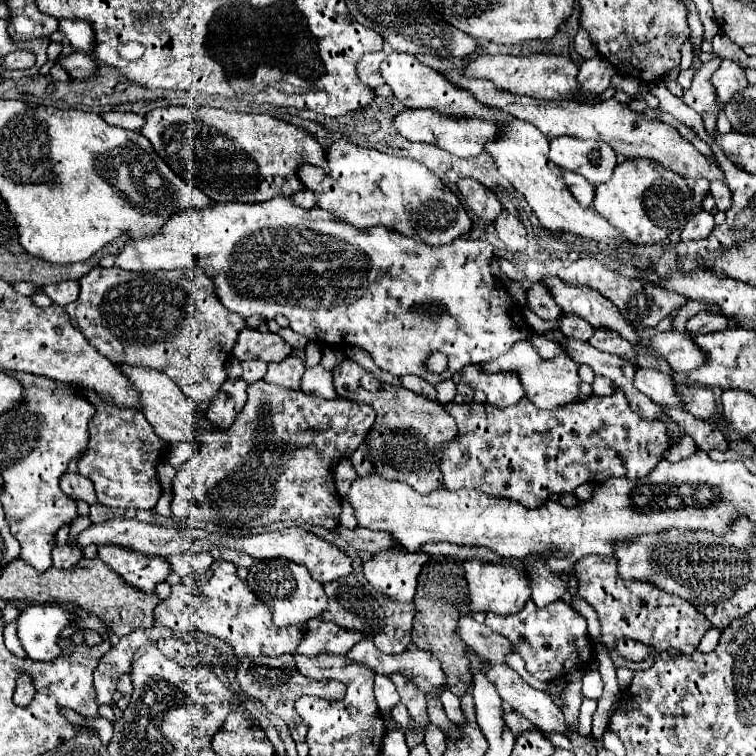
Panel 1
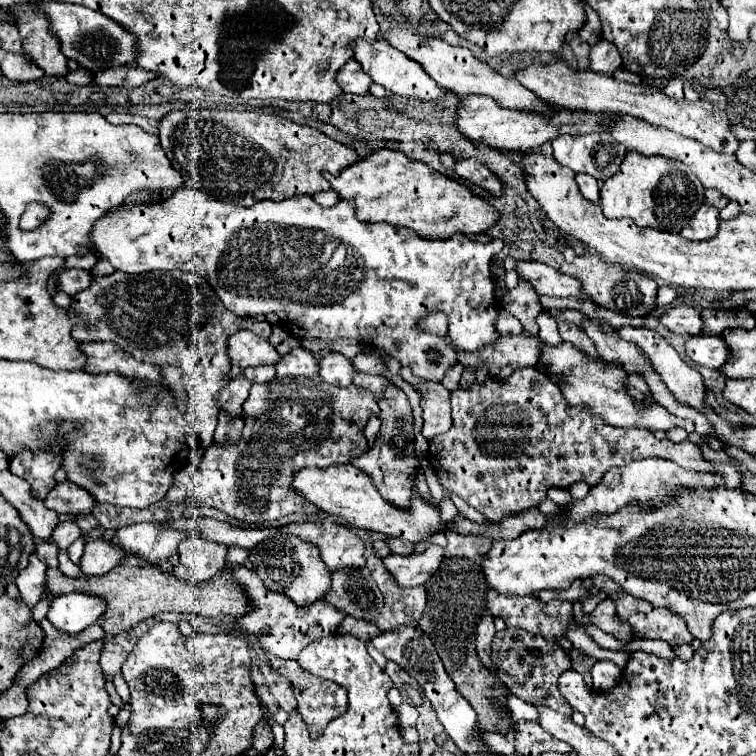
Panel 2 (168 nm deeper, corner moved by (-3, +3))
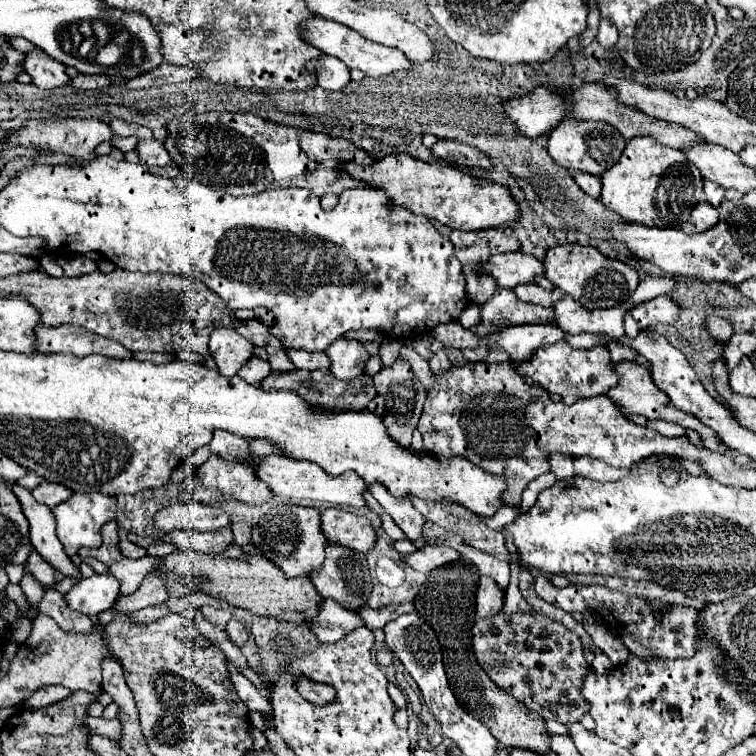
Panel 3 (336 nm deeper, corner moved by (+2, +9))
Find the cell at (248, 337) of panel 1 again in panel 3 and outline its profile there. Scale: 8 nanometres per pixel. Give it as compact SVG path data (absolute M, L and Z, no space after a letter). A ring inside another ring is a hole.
M215 328L209 338L209 356L223 376L235 376L253 356L253 344L231 328Z

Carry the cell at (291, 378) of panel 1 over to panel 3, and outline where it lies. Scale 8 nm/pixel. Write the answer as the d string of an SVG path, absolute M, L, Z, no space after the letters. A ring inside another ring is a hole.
M289 350L287 352L291 362L297 368L305 368L305 370L319 370L319 368L329 368L331 360L325 352L303 352L303 350Z

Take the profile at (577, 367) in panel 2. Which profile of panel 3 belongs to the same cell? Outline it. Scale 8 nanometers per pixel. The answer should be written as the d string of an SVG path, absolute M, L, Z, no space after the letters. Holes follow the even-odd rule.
M619 362L615 364L615 370L621 378L621 382L617 386L613 386L609 390L609 398L613 402L617 402L621 408L625 408L627 412L633 412L633 414L643 414L647 420L665 420L665 422L675 422L679 426L683 426L685 430L695 430L699 436L701 436L701 442L711 450L711 452L729 452L729 448L719 440L719 436L715 434L713 428L705 426L703 422L699 422L695 416L687 414L687 412L681 412L677 408L671 408L671 400L667 400L667 396L663 396L663 392L659 392L659 388L655 388L655 382L651 380L651 372L649 368L645 366L639 366L635 362Z

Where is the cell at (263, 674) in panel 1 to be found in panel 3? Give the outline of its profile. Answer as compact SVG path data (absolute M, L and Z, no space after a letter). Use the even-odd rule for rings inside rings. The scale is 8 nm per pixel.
M301 678L297 690L299 690L309 702L319 704L319 706L323 706L323 704L327 704L327 702L331 702L331 700L335 698L335 690L333 690L331 686L319 684L319 682L311 682L311 680L307 680L307 678Z

